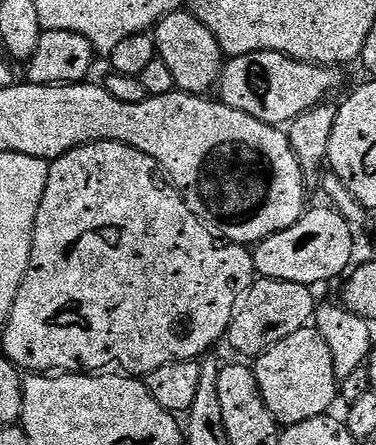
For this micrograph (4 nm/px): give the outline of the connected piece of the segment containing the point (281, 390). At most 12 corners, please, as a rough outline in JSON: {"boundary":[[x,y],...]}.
{"boundary":[[313,327],[252,370],[285,427],[326,416],[339,397],[331,351]]}

